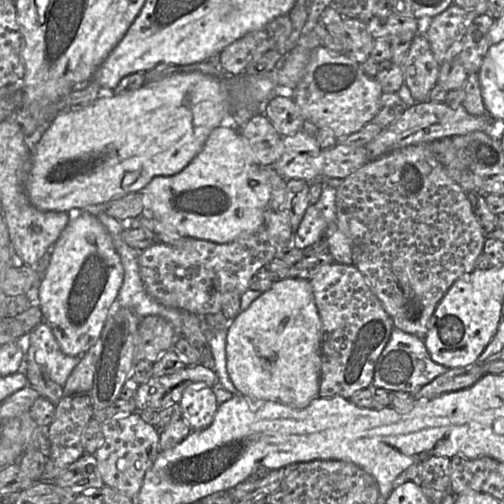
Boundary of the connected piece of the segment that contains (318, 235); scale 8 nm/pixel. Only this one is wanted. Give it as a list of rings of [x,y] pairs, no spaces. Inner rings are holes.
[[[324,185],[319,200],[307,208],[297,231],[293,233],[294,247],[303,250],[313,245],[323,239],[328,228],[335,224],[336,190]]]

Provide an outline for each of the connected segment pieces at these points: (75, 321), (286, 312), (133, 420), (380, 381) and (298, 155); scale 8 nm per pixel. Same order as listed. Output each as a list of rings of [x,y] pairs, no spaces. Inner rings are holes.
[[[76,213],[52,246],[51,258],[39,286],[39,305],[44,321],[50,326],[61,351],[68,356],[82,356],[100,337],[108,311],[122,285],[124,270],[112,238],[96,214]]]
[[[287,278],[275,282],[248,309],[230,320],[226,334],[226,366],[236,389],[257,401],[275,401],[302,409],[318,397],[321,376],[322,324],[310,280]]]
[[[139,412],[118,413],[104,422],[102,440],[93,454],[97,460],[104,485],[116,489],[129,498],[136,498],[147,470],[151,468],[159,453],[160,430],[146,423]]]
[[[394,327],[389,341],[376,361],[371,387],[415,393],[437,376],[446,373],[448,369],[431,359],[425,347],[424,338]]]
[[[301,130],[283,137],[283,151],[274,164],[286,179],[314,181],[322,175],[324,151],[316,137]]]

